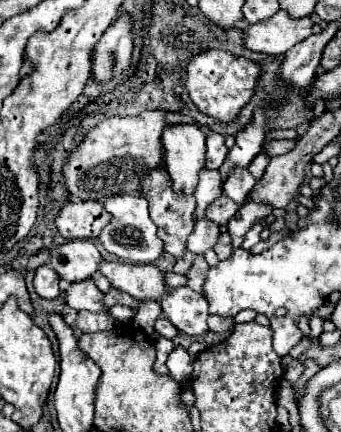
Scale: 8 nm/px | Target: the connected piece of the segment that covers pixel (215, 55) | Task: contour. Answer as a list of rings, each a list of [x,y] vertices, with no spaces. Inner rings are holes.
[[[205,50],[201,54],[195,54],[187,62],[187,92],[193,104],[217,118],[219,122],[235,122],[241,114],[241,110],[249,104],[251,96],[255,94],[257,80],[261,76],[261,66],[253,60],[247,60],[243,56],[233,56],[225,50]]]

